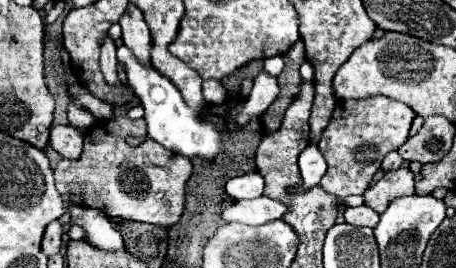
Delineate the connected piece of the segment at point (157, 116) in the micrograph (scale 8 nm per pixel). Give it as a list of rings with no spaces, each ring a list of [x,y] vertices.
[[[126,46],[117,48],[117,60],[126,66],[127,84],[134,90],[144,106],[144,120],[148,124],[148,134],[160,142],[164,148],[182,156],[200,156],[204,160],[214,160],[222,150],[222,134],[214,124],[204,122],[188,104],[182,100],[176,86],[170,84],[166,76],[160,76],[156,68],[144,68],[132,60],[132,54]]]

